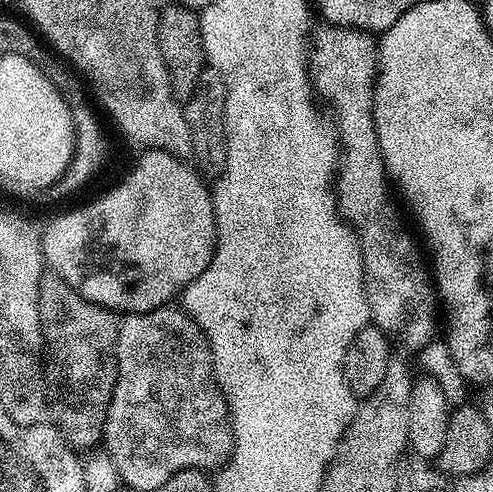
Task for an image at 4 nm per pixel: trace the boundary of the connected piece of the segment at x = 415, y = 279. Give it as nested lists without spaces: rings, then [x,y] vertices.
[[[331,24],[321,27],[310,38],[308,77],[312,79],[315,97],[332,109],[330,118],[338,131],[341,152],[334,179],[336,206],[341,218],[356,231],[360,240],[368,312],[375,326],[393,343],[401,342],[420,352],[437,337],[438,299],[429,267],[425,259],[424,262],[420,259],[421,247],[414,234],[412,239],[411,232],[404,227],[395,204],[388,199],[390,179],[378,148],[372,115],[378,42],[367,30]]]

